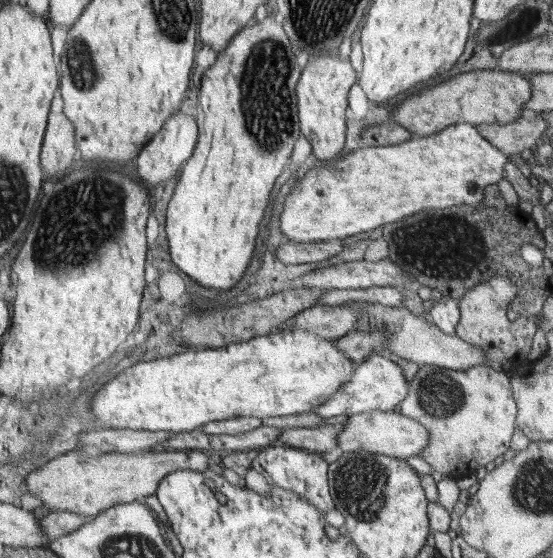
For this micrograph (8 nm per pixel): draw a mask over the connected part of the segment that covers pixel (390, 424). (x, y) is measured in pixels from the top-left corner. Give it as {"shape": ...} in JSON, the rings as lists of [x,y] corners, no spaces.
{"shape":[[[376,410],[348,416],[348,422],[343,424],[337,443],[344,452],[362,450],[404,460],[419,455],[427,447],[429,440],[431,434],[419,421],[406,417],[402,412]]]}

